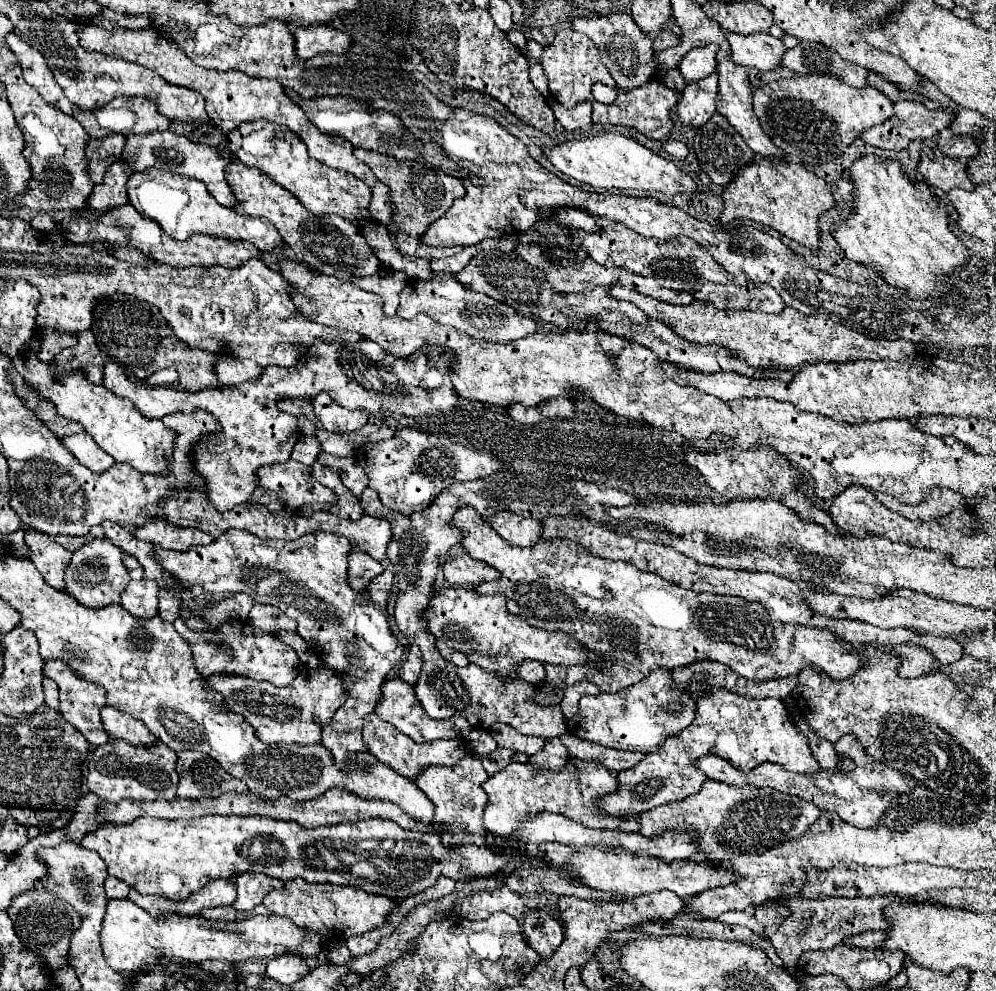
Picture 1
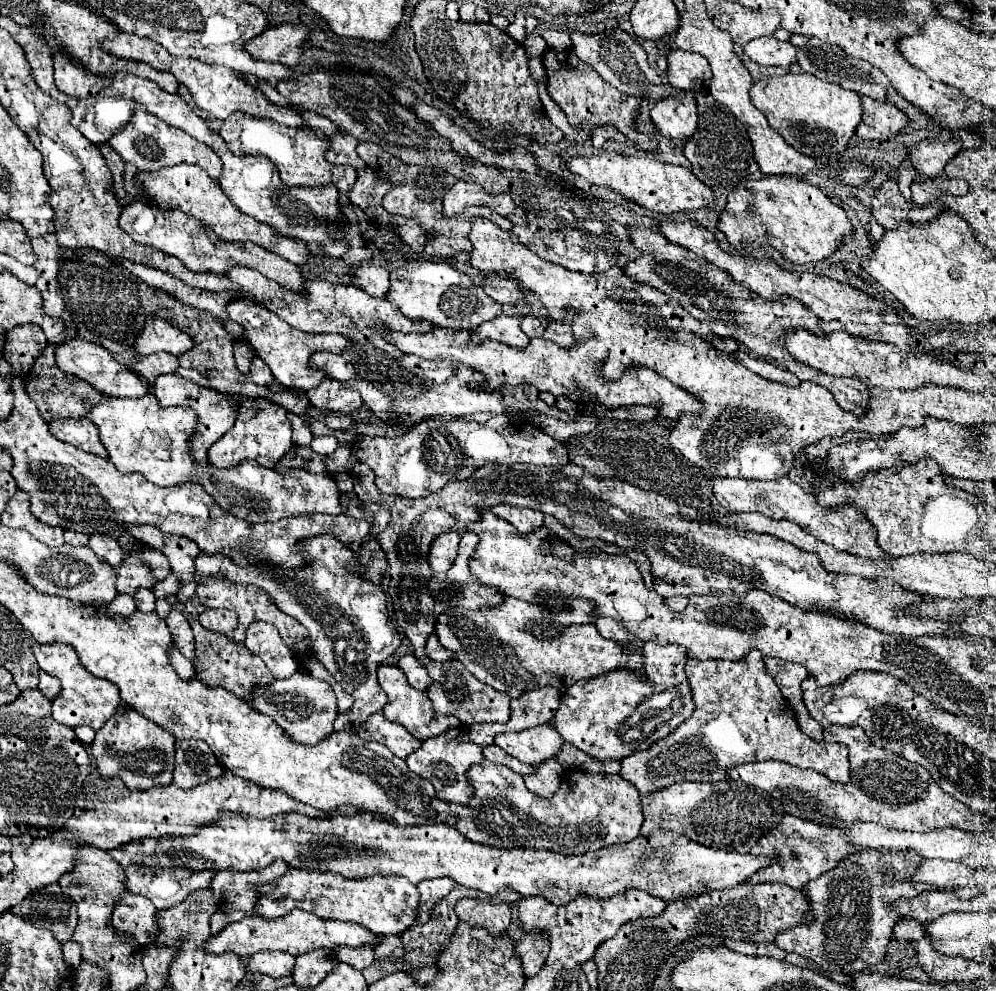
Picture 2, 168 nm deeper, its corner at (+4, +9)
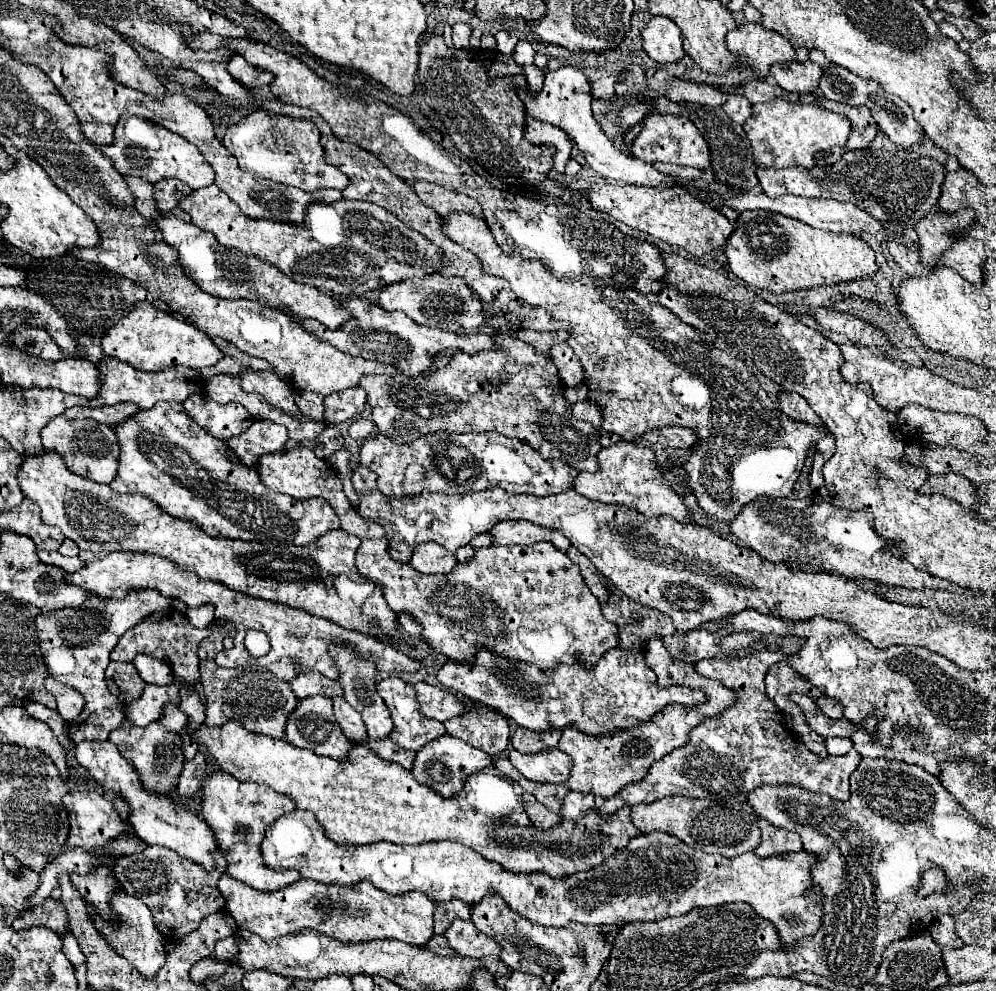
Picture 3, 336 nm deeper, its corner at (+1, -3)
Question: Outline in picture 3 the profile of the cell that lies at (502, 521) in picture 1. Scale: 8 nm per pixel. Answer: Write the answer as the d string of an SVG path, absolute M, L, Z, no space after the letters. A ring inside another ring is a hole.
M504 520L498 522L492 530L492 544L502 546L502 544L520 544L520 546L530 546L536 542L550 542L554 544L560 552L566 552L570 548L570 540L552 528L536 526L526 520Z

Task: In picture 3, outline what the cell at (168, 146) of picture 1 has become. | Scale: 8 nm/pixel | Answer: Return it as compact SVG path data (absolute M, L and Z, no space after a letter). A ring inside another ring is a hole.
M122 116L116 124L112 146L106 146L102 152L110 160L114 160L118 172L122 172L124 176L140 176L148 182L158 182L162 178L178 178L186 182L192 190L210 186L214 182L214 170L210 170L204 156L200 156L194 144L140 116Z

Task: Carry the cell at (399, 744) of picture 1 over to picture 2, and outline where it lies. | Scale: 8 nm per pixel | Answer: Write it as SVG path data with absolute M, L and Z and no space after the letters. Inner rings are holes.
M383 712L371 714L359 728L357 734L361 740L375 740L387 746L397 758L407 758L411 752L415 752L421 742L407 732L405 726L391 722L385 718Z

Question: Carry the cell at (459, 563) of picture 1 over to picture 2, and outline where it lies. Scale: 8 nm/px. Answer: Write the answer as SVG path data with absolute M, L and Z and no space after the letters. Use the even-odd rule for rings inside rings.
M445 532L443 536L435 538L435 544L431 544L429 552L429 564L433 572L447 572L457 556L461 536L457 532Z

